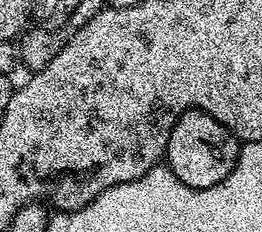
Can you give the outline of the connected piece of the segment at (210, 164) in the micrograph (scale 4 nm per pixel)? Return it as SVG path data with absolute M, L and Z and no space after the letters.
M187 109L174 123L174 131L170 131L170 143L166 154L166 164L186 187L205 189L214 187L214 183L222 183L230 171L234 171L234 163L240 154L241 142L218 119L200 109Z

